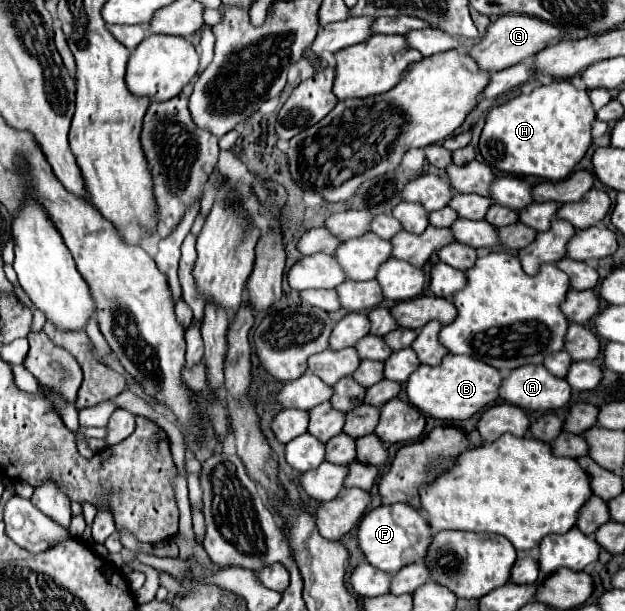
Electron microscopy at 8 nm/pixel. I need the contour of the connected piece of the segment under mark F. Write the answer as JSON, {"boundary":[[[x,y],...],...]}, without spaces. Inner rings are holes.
{"boundary":[[[409,504],[379,506],[363,516],[359,522],[359,548],[367,562],[383,572],[397,574],[401,566],[421,562],[433,542],[433,530],[429,520]]]}

